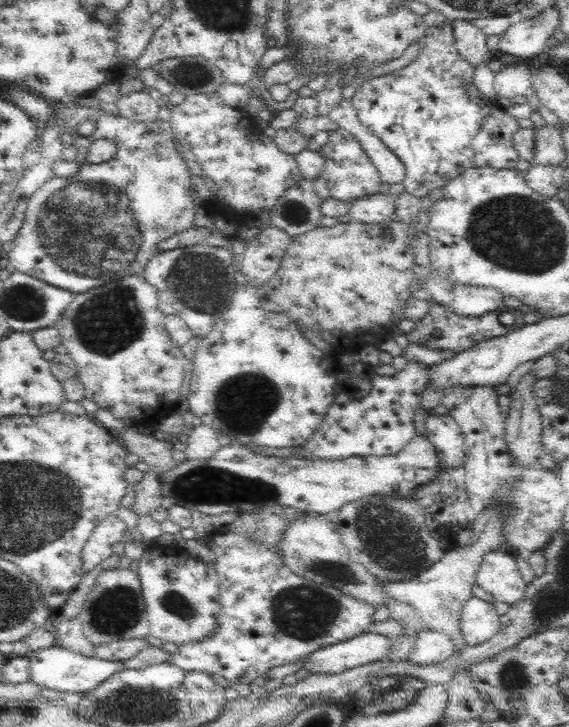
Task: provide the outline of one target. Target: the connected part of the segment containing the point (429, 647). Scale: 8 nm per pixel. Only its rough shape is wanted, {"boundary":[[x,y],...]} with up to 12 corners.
{"boundary":[[420,628],[408,660],[438,665],[455,654],[450,637]]}

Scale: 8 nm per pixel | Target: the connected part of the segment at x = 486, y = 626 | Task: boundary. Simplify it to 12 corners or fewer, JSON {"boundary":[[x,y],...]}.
{"boundary":[[478,591],[459,620],[464,645],[490,641],[501,608]]}

